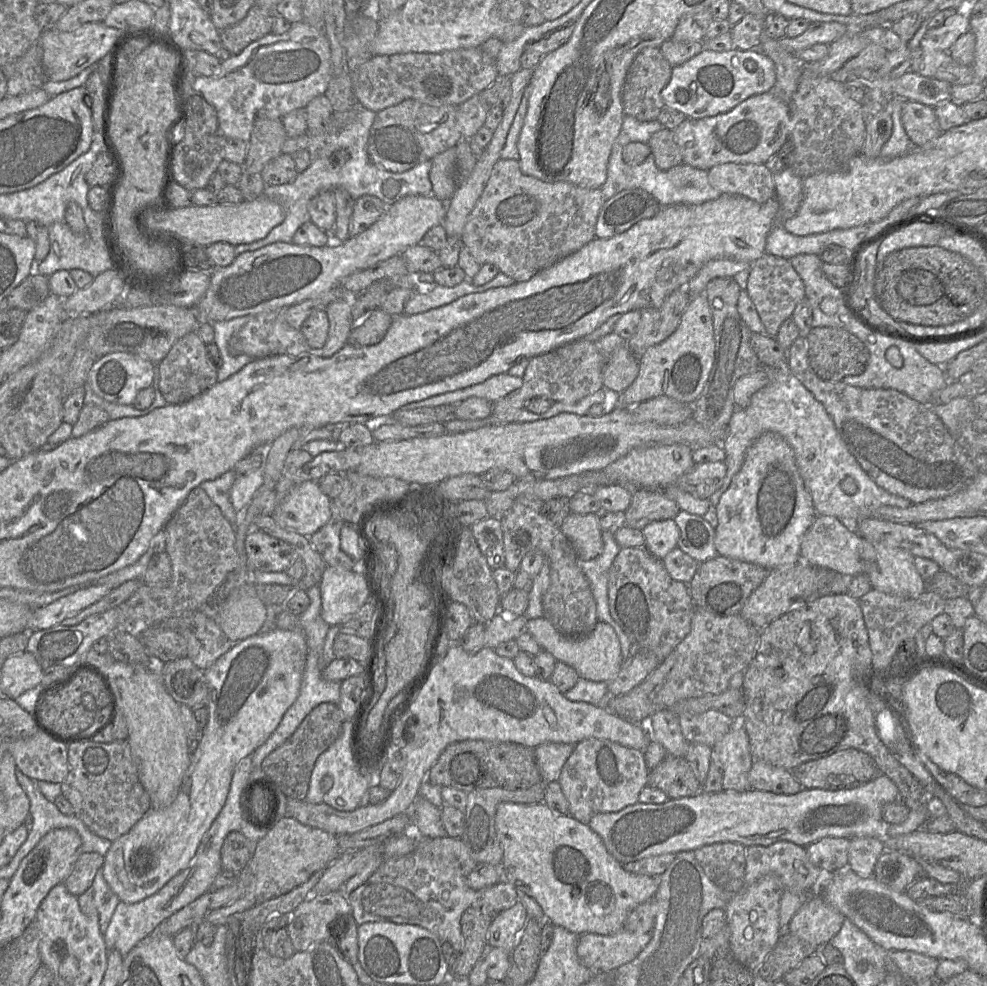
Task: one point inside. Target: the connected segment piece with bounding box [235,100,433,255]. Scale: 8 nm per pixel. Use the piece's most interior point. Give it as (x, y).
(342, 162)

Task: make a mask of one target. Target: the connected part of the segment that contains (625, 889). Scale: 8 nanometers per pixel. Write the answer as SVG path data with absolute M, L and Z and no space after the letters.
M500 803L495 811L495 828L501 847L502 881L531 898L541 907L546 921L577 935L593 933L612 935L624 926L629 914L652 898L659 887L659 877L627 872L606 849L600 836L570 814L554 813L544 803Z

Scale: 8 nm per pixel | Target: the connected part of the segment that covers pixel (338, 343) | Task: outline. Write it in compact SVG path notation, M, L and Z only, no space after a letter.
M345 297L329 304L325 309L329 320L328 338L320 350L310 350L325 358L333 356L341 350L348 342L354 321L351 314L351 299Z

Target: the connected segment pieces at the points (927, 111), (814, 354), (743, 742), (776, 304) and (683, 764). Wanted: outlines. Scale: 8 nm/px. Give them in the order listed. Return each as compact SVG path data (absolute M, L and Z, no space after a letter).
M903 102L901 120L917 149L931 149L944 132L939 126L934 108L918 102Z
M832 326L812 327L806 336L806 342L809 366L825 381L843 381L844 377L864 373L868 367L868 348L858 337L845 329Z
M734 721L730 731L713 745L712 751L722 765L723 790L742 792L751 789L748 774L754 758L741 721Z
M768 253L750 266L746 291L765 326L766 334L773 337L778 333L782 323L792 316L797 304L806 297L804 283L790 261Z
M672 755L650 770L647 785L662 790L669 799L695 796L702 788L689 762Z

